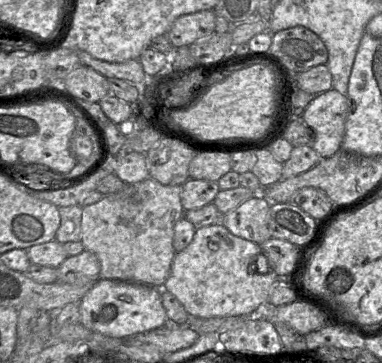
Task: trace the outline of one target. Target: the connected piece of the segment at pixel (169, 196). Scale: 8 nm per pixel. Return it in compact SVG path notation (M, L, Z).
M148 177L144 181L125 185L118 193L105 195L99 202L83 207L81 219L82 244L94 253L101 264L100 279L138 283L162 288L170 275L176 255L173 248L174 226L182 217L181 185L163 185Z

